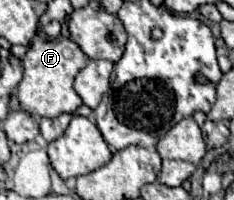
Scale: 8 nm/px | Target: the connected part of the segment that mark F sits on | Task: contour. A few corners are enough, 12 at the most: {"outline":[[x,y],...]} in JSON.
{"outline":[[34,35],[22,57],[20,109],[74,115],[88,57],[72,39]]}

